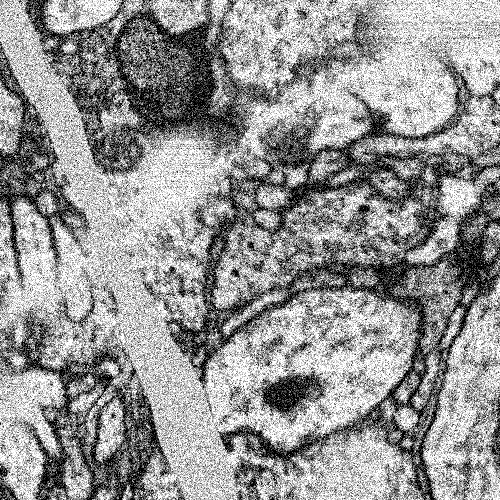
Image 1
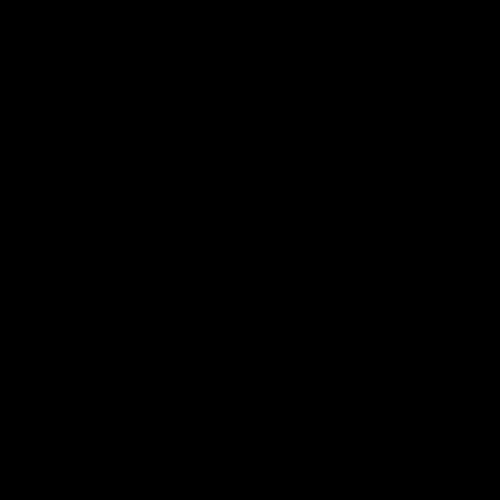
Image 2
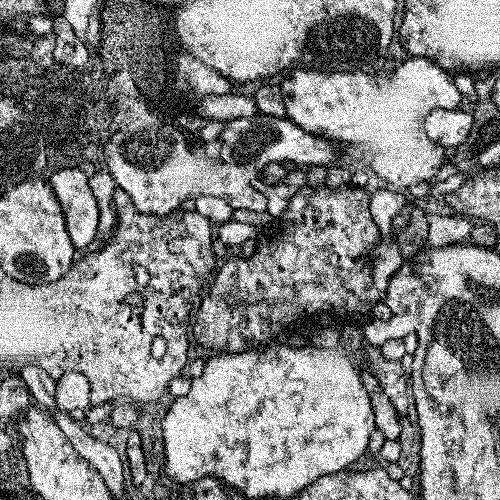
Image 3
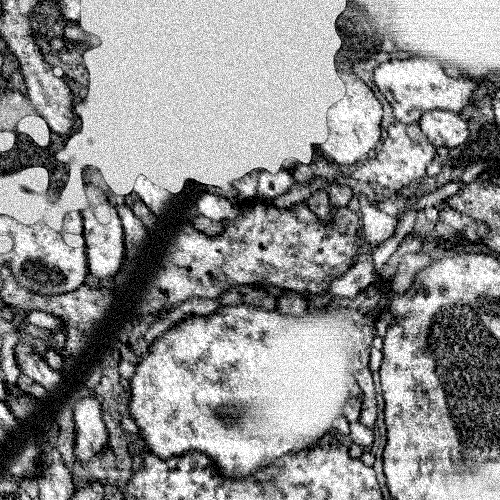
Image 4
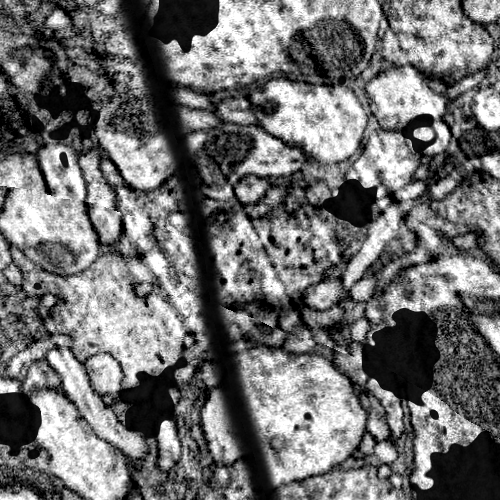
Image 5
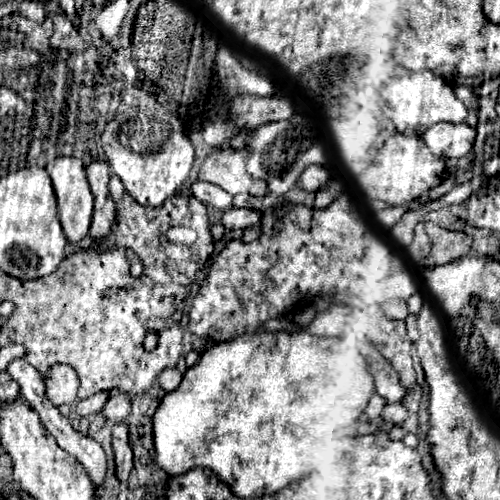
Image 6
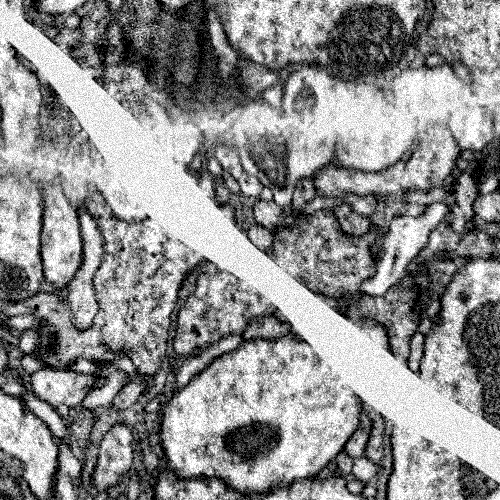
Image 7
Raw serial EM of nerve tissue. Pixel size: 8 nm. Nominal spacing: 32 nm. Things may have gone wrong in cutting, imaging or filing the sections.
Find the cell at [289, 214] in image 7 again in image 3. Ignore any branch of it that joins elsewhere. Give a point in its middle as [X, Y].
[232, 234]

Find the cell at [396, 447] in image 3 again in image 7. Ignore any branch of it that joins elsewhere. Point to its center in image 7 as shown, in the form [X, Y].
[364, 470]

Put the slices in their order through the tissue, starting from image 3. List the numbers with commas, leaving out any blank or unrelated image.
3, 6, 5, 4, 1, 7

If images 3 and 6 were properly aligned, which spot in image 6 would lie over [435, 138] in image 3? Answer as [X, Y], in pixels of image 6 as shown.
[437, 151]

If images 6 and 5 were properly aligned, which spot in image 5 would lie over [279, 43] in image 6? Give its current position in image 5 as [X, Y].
[265, 11]

